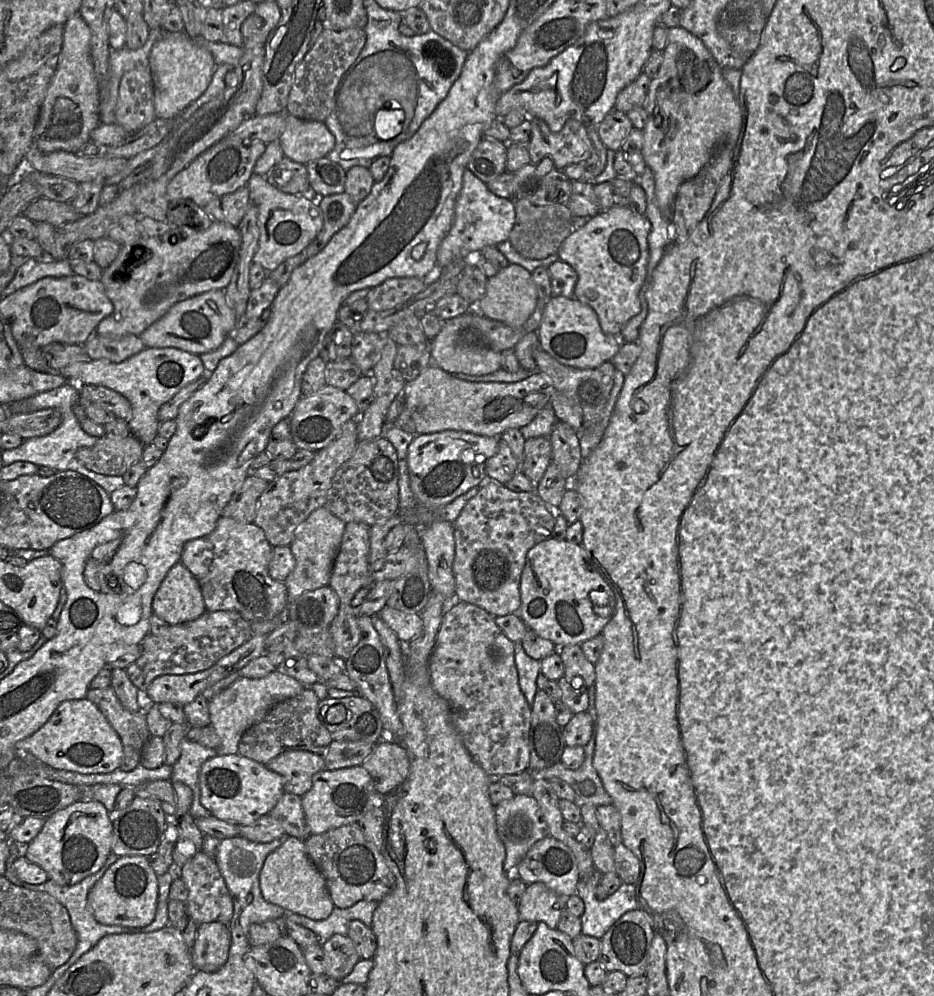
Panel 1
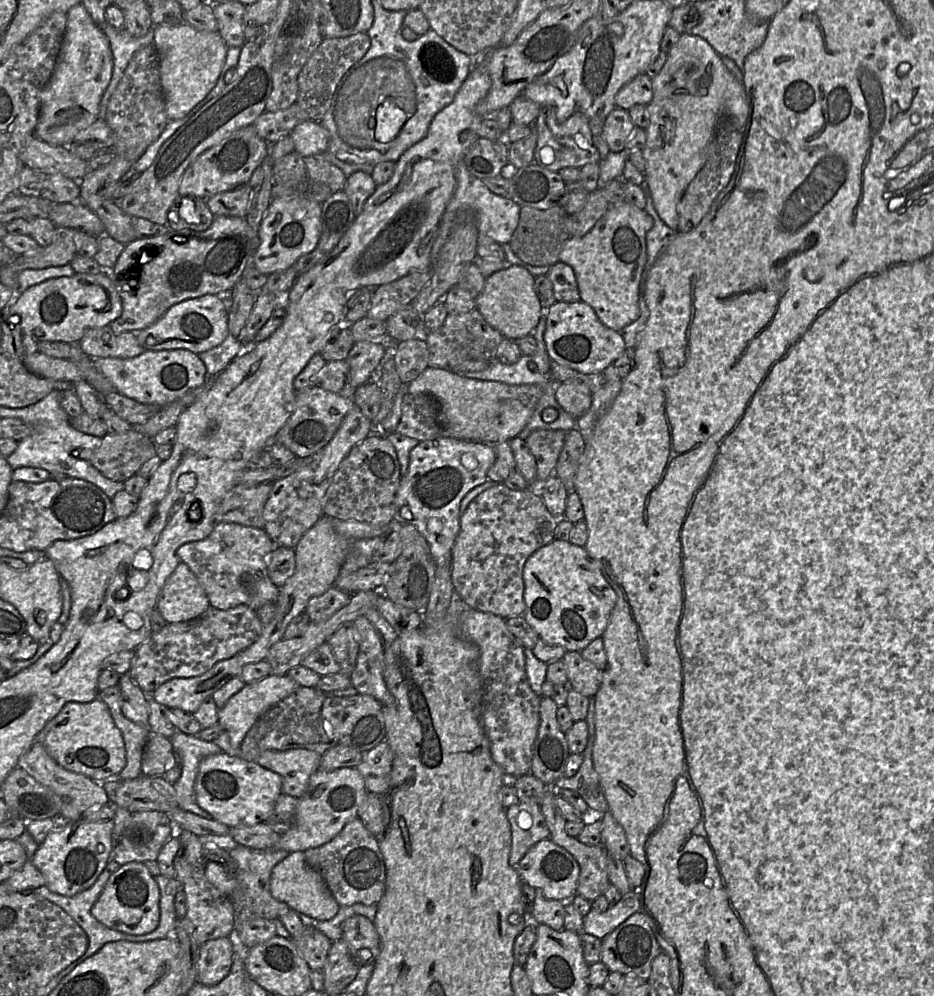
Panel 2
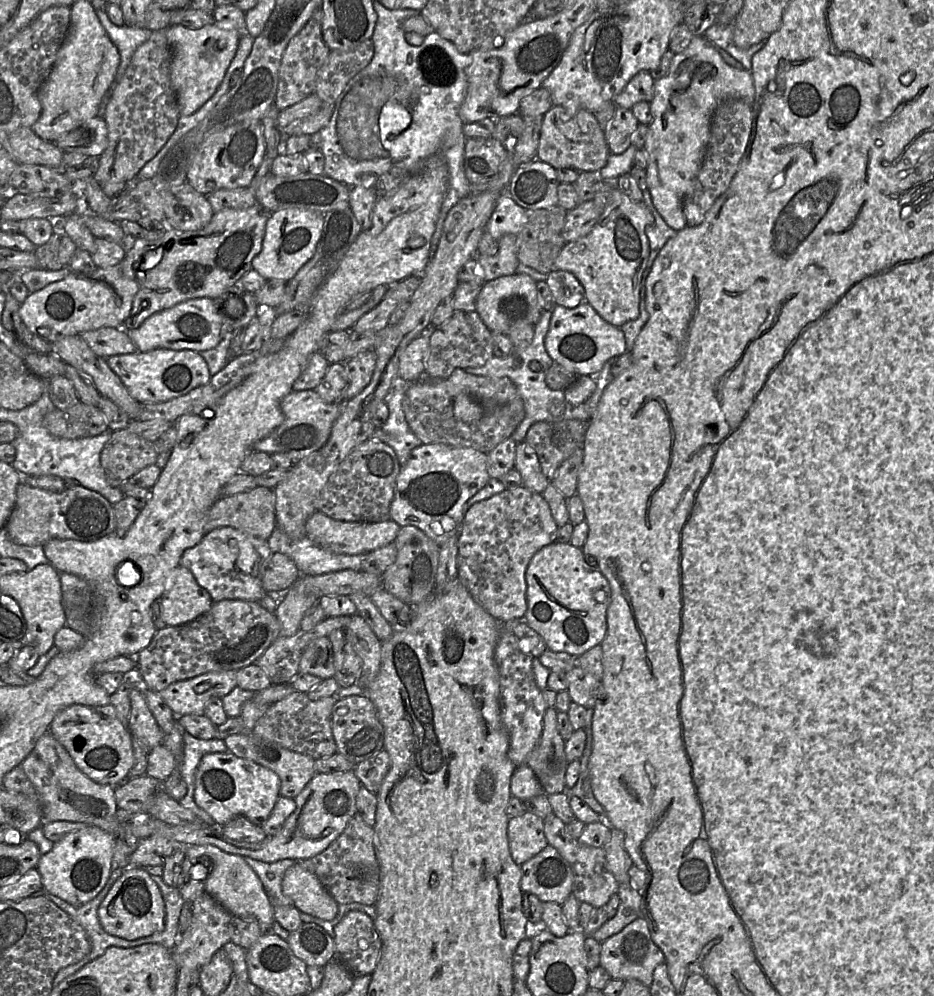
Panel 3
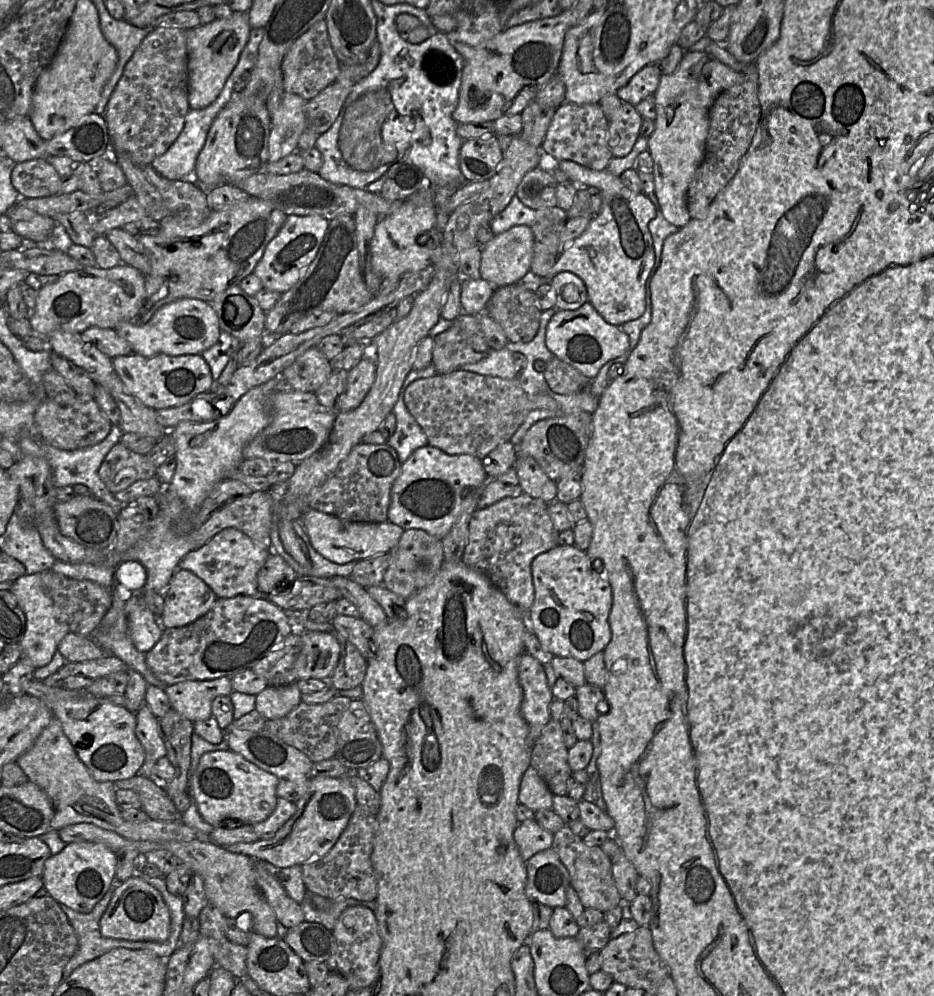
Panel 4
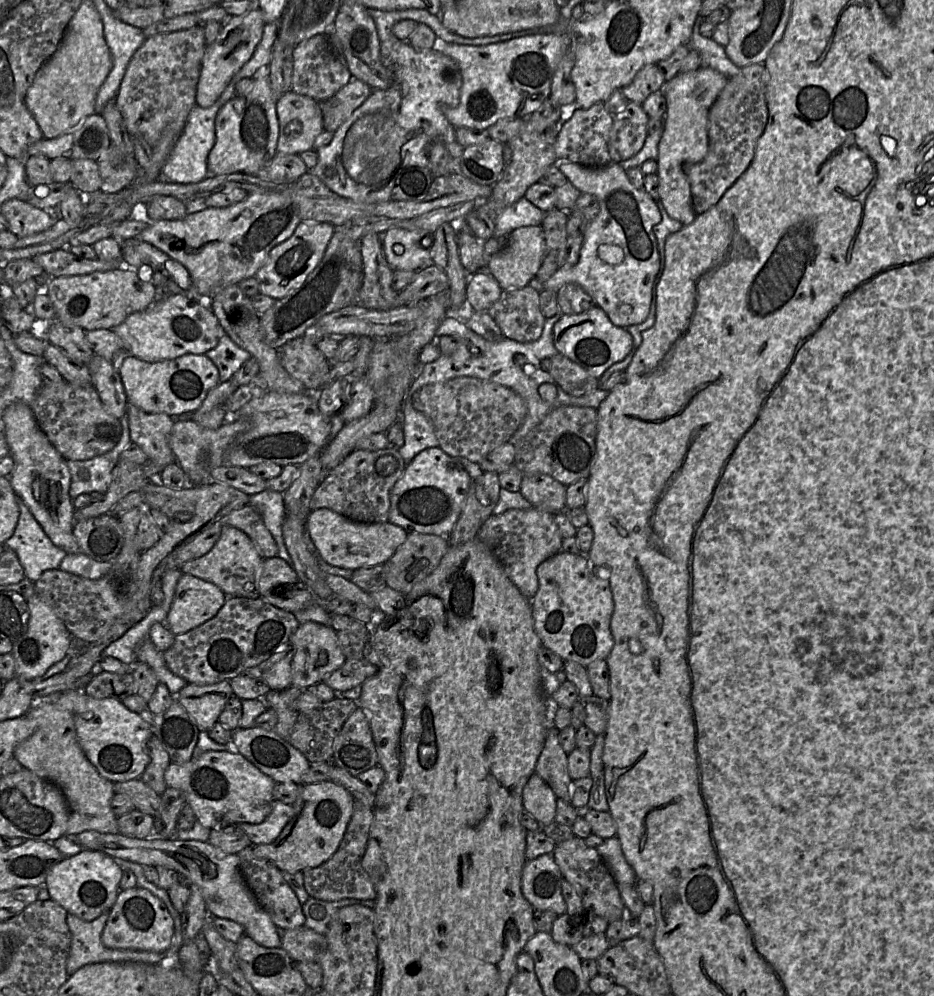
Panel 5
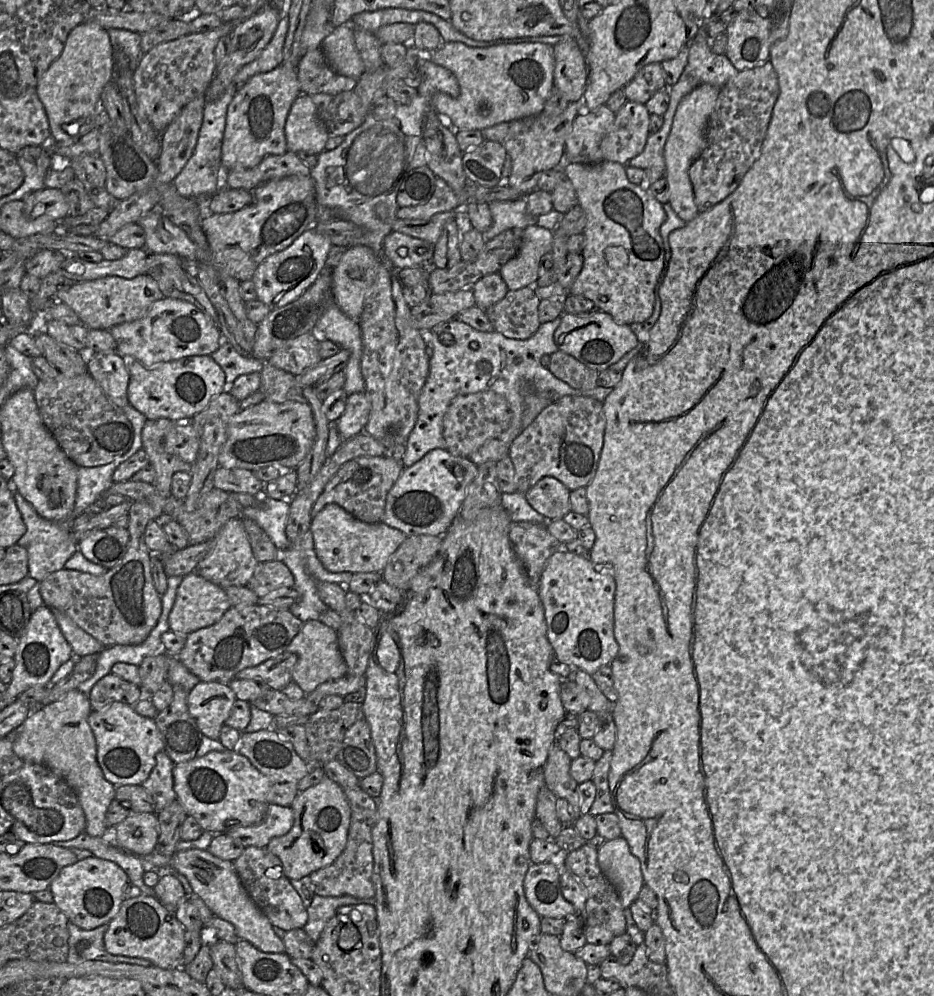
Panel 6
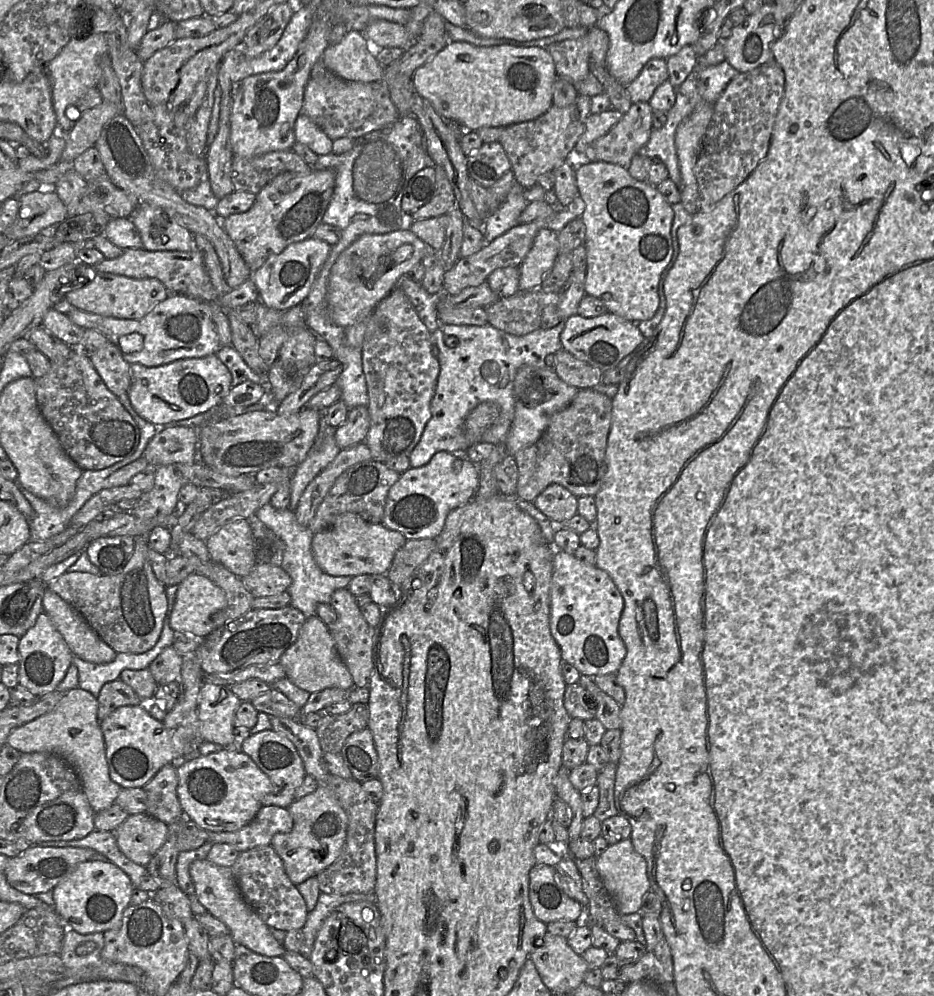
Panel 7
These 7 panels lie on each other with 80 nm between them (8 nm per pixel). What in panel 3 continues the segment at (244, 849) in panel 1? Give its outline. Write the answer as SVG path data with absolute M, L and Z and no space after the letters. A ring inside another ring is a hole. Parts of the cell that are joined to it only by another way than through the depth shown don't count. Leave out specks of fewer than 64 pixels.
M244 857L246 863L259 877L263 888L273 906L292 906L291 899L282 893L282 879L288 868L296 863L293 859L283 859L277 862L266 863L250 857Z

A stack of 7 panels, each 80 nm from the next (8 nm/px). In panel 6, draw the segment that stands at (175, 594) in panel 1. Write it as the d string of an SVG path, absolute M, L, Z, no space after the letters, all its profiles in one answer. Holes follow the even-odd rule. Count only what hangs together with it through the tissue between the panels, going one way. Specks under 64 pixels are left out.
M193 572L183 577L168 617L169 628L188 635L217 623L230 608L224 589Z

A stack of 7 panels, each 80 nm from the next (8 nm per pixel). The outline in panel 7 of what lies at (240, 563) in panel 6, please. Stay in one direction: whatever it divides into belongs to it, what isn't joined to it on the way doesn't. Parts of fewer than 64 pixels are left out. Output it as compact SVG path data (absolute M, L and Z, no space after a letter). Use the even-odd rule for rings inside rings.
M246 518L228 521L209 536L205 543L212 559L239 578L249 574L257 563L257 541Z

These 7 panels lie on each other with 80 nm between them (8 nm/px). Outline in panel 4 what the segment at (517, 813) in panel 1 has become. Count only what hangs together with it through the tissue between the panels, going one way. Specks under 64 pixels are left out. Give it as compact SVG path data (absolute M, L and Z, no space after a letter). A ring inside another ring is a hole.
M531 819L518 824L514 831L514 840L521 857L528 861L538 852L552 848L553 834L535 819Z

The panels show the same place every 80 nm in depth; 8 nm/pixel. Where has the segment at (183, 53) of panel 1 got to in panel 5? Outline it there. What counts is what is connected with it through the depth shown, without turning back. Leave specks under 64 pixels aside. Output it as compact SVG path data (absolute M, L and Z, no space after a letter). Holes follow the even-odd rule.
M255 5L240 16L229 16L222 24L217 38L206 46L201 73L197 84L196 105L211 107L221 96L232 77L250 60L261 41L266 22L263 12Z

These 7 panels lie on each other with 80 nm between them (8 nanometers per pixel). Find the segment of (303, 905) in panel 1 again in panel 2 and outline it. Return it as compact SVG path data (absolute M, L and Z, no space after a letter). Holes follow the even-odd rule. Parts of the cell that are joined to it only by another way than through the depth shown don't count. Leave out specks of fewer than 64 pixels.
M301 851L289 853L273 868L270 893L276 900L286 903L291 910L319 921L332 919L340 908L322 876L307 863Z

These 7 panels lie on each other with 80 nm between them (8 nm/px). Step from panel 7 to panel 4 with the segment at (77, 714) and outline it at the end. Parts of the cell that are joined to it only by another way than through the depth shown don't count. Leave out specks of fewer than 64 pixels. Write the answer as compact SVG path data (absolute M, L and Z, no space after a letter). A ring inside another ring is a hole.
M53 716L33 746L16 759L28 779L48 795L54 808L51 827L60 830L68 825L90 823L120 836L137 841L211 842L207 835L185 825L182 821L128 822L121 817L116 803L116 788L113 782L99 782L93 778L79 759L73 745L64 733L60 720Z

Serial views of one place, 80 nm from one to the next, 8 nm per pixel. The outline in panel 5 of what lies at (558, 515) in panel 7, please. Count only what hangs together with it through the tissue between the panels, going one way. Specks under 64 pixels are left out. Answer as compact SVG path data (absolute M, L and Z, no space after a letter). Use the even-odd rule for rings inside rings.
M548 474L523 475L520 492L533 507L551 514L566 512L567 486Z

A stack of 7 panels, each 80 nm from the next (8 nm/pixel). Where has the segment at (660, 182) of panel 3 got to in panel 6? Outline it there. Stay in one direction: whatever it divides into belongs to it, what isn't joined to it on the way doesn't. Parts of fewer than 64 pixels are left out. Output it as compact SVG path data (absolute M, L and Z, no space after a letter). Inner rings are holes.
M702 84L686 95L677 107L672 127L664 147L665 170L663 176L669 186L668 203L675 213L685 222L693 220L699 213L689 178L689 168L706 146L708 120L720 91L720 88L713 85Z

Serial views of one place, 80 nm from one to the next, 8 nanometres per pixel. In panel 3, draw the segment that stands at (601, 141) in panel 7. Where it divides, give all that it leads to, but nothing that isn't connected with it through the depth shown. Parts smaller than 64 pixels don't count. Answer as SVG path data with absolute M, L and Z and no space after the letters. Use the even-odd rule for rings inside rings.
M617 107L614 117L605 130L605 138L611 153L622 154L631 145L631 136L639 122L631 109Z

